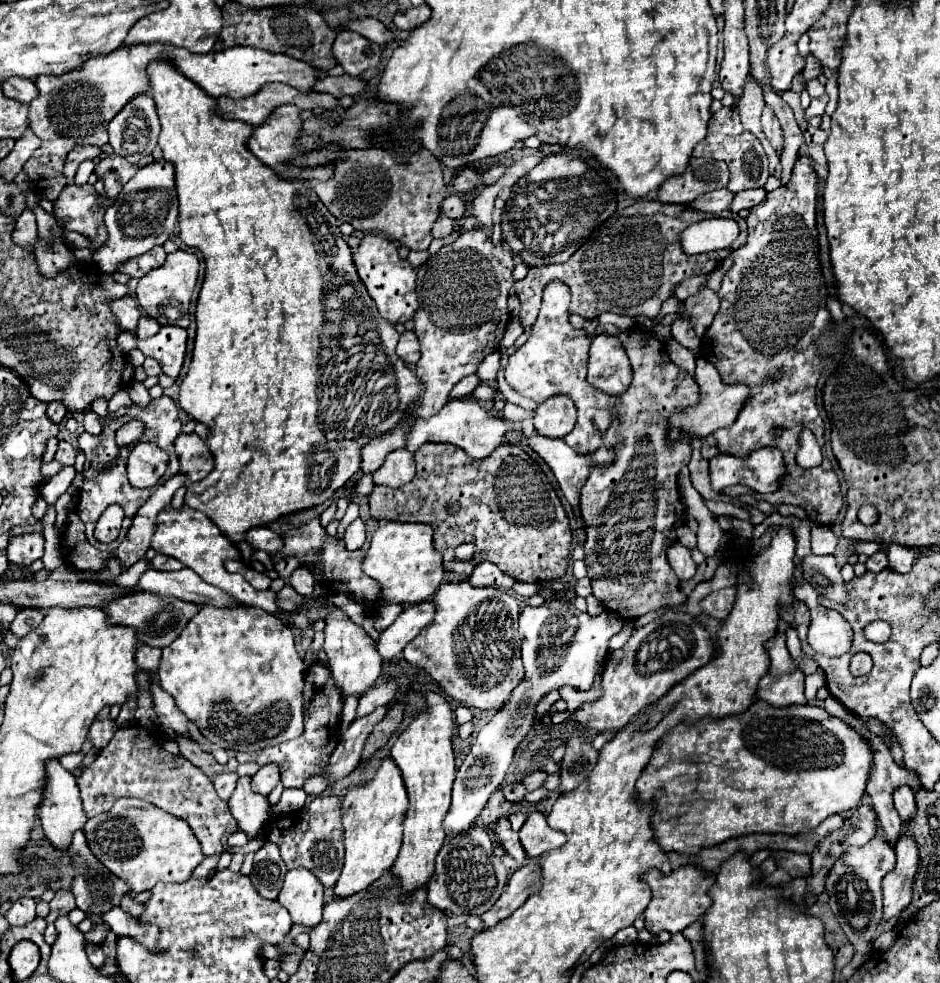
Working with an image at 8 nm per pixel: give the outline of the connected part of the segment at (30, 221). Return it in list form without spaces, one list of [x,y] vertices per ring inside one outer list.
[[[24,210],[18,220],[16,220],[16,228],[12,232],[12,240],[22,246],[22,248],[36,248],[36,242],[38,242],[38,230],[36,230],[36,220],[34,220],[34,214]]]

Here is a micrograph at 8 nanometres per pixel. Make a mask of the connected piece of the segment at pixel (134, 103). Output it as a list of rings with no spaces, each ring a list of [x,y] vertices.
[[[148,94],[134,96],[110,122],[108,136],[114,154],[124,156],[128,162],[140,162],[152,154],[160,134],[154,100]]]

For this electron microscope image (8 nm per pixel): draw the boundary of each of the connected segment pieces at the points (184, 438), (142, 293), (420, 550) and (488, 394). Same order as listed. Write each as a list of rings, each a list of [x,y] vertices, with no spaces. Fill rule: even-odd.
[[[180,434],[176,440],[174,440],[174,446],[176,446],[176,454],[180,458],[180,472],[188,474],[188,478],[192,482],[198,482],[202,478],[208,476],[208,472],[212,472],[214,468],[214,458],[208,450],[208,446],[194,434]]]
[[[176,250],[174,254],[166,256],[166,262],[160,268],[154,268],[148,272],[144,278],[140,278],[136,286],[136,302],[140,310],[154,318],[160,326],[172,324],[172,326],[182,326],[186,328],[190,324],[190,298],[192,290],[196,286],[198,278],[198,258],[192,252]]]
[[[382,522],[372,534],[370,548],[366,552],[362,570],[370,578],[382,584],[382,602],[416,604],[430,600],[444,580],[442,556],[432,544],[434,528],[428,524],[406,524],[406,522]]]
[[[481,384],[479,385],[471,395],[471,400],[492,400],[495,393],[495,388]]]

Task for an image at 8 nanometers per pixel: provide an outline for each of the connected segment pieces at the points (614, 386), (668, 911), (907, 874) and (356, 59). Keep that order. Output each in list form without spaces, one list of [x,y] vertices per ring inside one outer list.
[[[598,334],[590,346],[588,384],[608,396],[620,396],[628,390],[632,368],[620,340]]]
[[[692,864],[680,866],[668,876],[658,870],[650,870],[648,874],[642,876],[642,880],[646,880],[652,888],[652,900],[650,900],[648,908],[644,910],[646,930],[650,930],[652,934],[660,934],[664,930],[668,930],[672,934],[682,932],[686,926],[700,920],[706,914],[706,910],[712,906],[712,898],[708,896],[708,888],[714,884],[716,876],[698,868],[698,866],[692,866]]]
[[[902,836],[896,842],[896,866],[882,878],[882,920],[890,920],[898,916],[912,898],[912,880],[918,868],[918,852],[916,844],[912,844],[912,836]]]
[[[342,30],[338,32],[332,52],[338,60],[338,64],[346,70],[350,76],[360,76],[368,68],[378,66],[380,62],[380,46],[372,44],[364,36],[352,32],[352,30]]]

